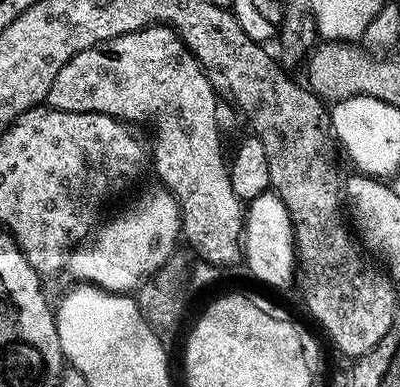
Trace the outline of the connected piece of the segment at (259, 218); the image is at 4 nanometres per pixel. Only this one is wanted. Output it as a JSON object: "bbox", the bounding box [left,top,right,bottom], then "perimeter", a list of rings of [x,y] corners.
{"bbox":[243,189,297,289],"perimeter":[[[272,189],[250,200],[246,208],[243,259],[250,273],[263,284],[275,289],[287,289],[292,283],[294,286],[297,277],[294,229],[287,207]]]}

